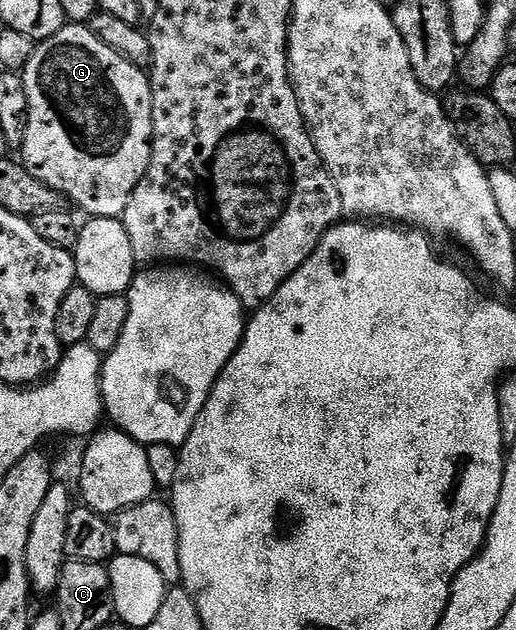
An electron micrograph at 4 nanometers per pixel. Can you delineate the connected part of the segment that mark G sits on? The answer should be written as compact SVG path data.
M68 24L57 36L36 45L29 64L21 72L25 96L29 96L29 116L22 165L41 184L53 188L72 207L80 206L92 218L119 218L133 196L133 188L145 176L151 159L153 108L151 80L140 67L125 60L109 44L93 36L90 25Z

